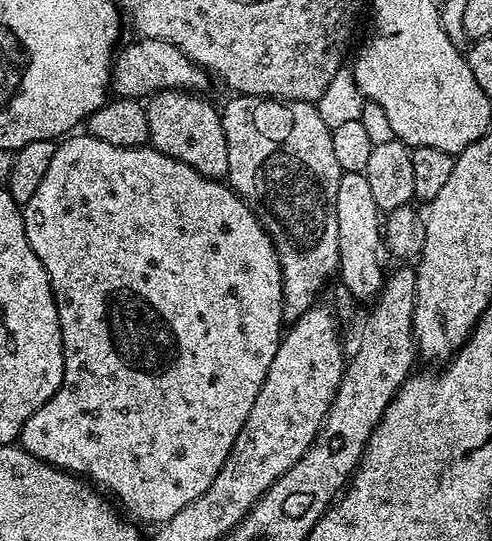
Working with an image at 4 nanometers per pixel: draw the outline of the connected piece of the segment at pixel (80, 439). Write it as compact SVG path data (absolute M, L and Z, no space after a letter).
M86 133L72 134L56 146L45 178L37 185L33 197L22 204L21 210L25 237L41 265L45 265L55 294L63 338L63 380L54 397L25 421L18 442L33 457L98 485L132 520L140 524L167 523L213 485L253 409L285 334L283 274L275 243L260 225L251 206L226 182L206 179L197 168L156 151L150 145L118 147Z

